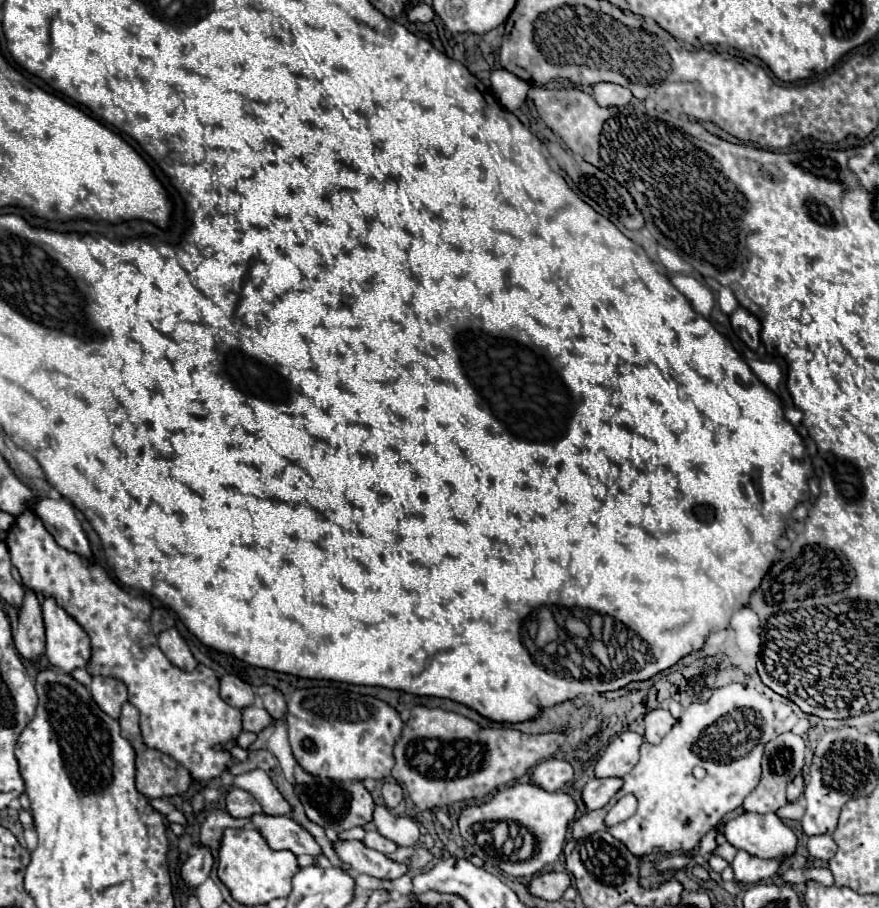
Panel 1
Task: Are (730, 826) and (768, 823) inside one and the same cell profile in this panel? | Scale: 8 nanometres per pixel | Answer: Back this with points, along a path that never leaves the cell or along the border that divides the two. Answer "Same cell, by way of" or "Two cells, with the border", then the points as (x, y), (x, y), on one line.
Same cell, by way of (767, 837)

